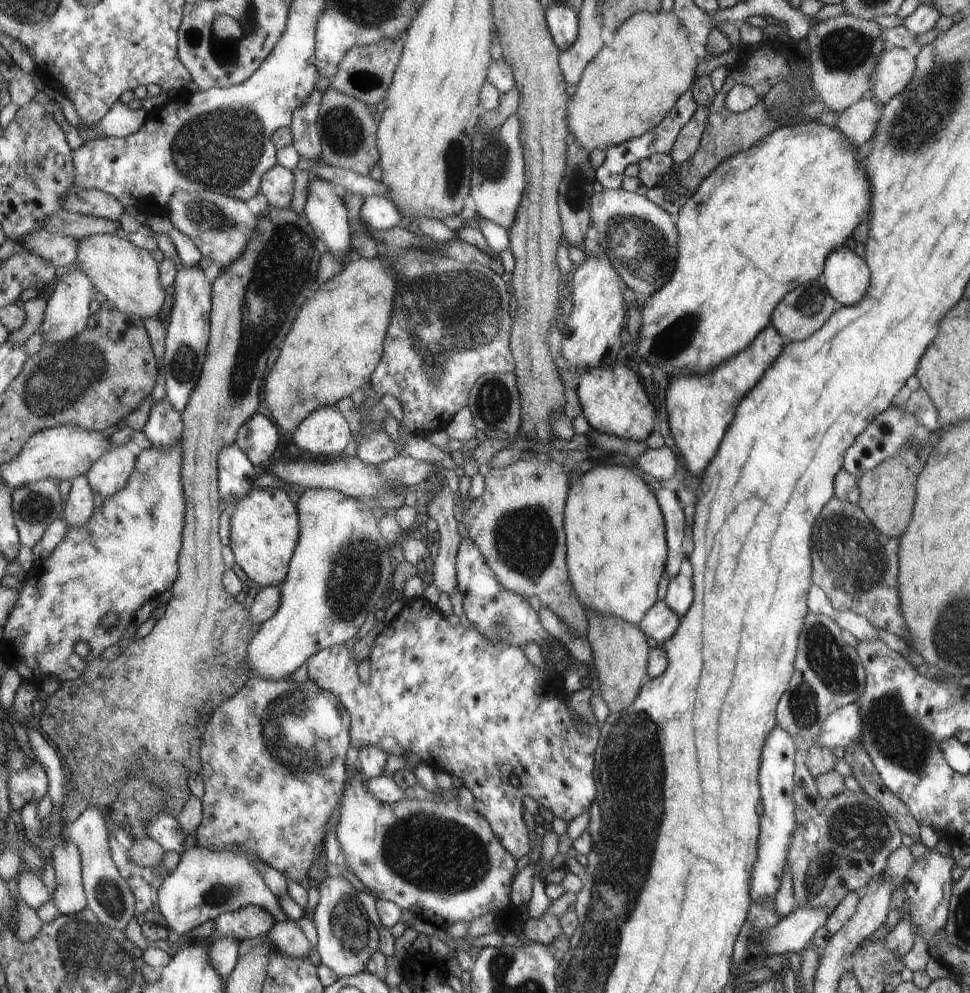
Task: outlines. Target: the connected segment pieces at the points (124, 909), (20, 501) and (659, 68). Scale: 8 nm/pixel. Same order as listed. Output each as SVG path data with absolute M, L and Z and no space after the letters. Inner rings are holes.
M90 805L74 822L64 825L63 838L75 841L82 852L84 887L88 896L88 907L96 912L103 924L123 931L124 925L134 914L134 896L131 889L123 884L123 878L110 851L110 830L106 826L109 816L101 814L101 809Z
M45 477L40 481L27 483L14 490L14 515L20 529L20 539L23 545L30 546L33 549L36 544L40 543L49 525L53 524L59 517L63 517L66 501L61 498L59 482L59 479Z
M672 10L636 12L610 36L611 44L603 45L585 65L575 93L568 97L568 139L588 152L636 139L657 126L695 82L698 58L691 54L685 27Z

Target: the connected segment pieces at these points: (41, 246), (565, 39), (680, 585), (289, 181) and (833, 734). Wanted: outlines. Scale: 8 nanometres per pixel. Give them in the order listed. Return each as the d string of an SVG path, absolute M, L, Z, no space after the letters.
M41 229L27 233L19 244L30 253L41 256L53 266L68 268L76 264L78 240L72 236Z
M555 5L547 10L548 29L556 47L567 50L577 38L577 14L569 6Z
M687 558L682 560L677 575L672 576L664 596L665 604L675 611L679 618L685 614L692 601L691 567Z
M275 164L265 171L260 180L260 191L267 204L275 208L289 206L293 192L293 173L290 169Z
M856 701L836 708L825 717L821 723L820 733L810 740L818 745L832 749L835 746L841 748L847 745L860 744L862 733L862 718Z

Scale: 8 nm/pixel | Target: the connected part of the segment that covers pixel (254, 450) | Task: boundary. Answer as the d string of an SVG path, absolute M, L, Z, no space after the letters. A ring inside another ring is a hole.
M261 413L251 416L239 428L235 444L258 470L266 470L273 450L277 448L277 428Z

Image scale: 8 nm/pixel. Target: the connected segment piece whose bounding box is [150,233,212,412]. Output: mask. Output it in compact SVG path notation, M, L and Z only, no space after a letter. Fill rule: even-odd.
M160 233L156 235L156 238L151 238L150 243L156 243L164 258L176 264L176 273L172 282L173 302L164 332L162 364L165 370L165 398L176 411L181 412L188 404L192 388L199 382L200 370L207 358L208 336L211 334L209 312L211 312L212 284L197 265L188 267L181 265L175 248L167 236Z

